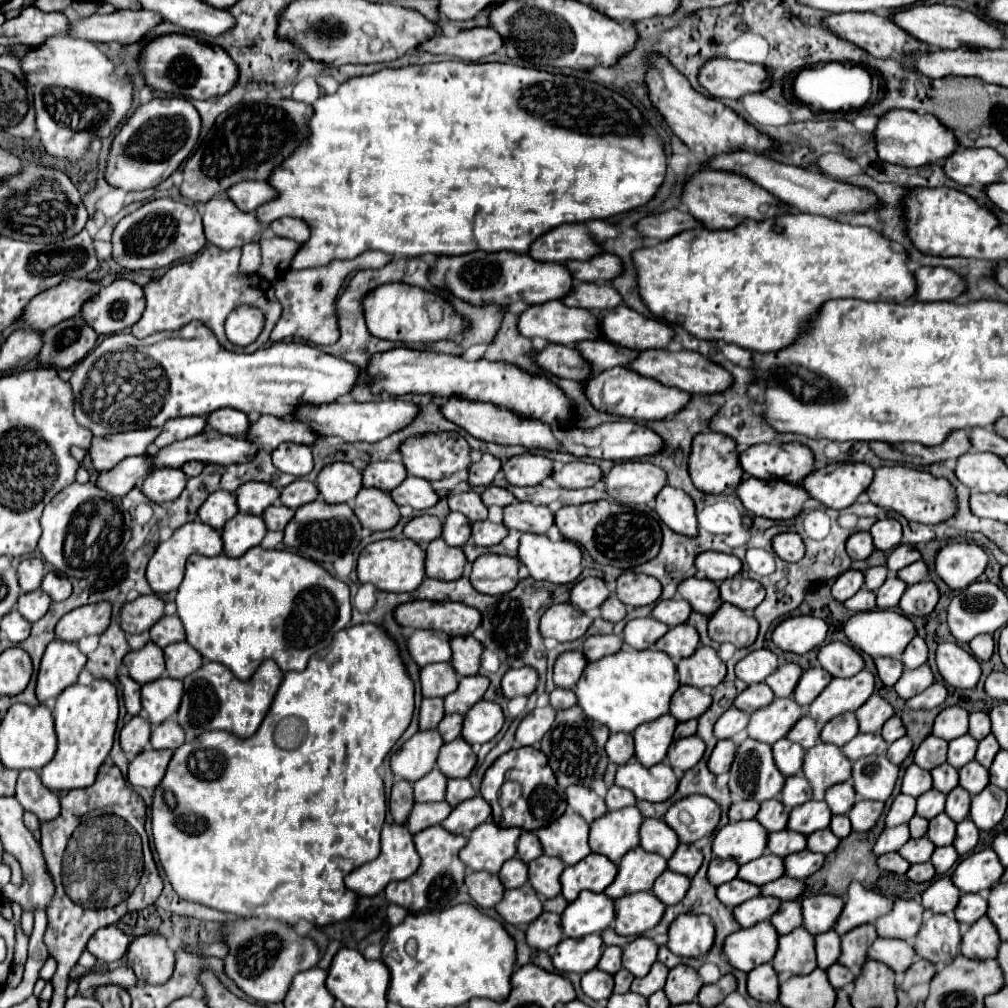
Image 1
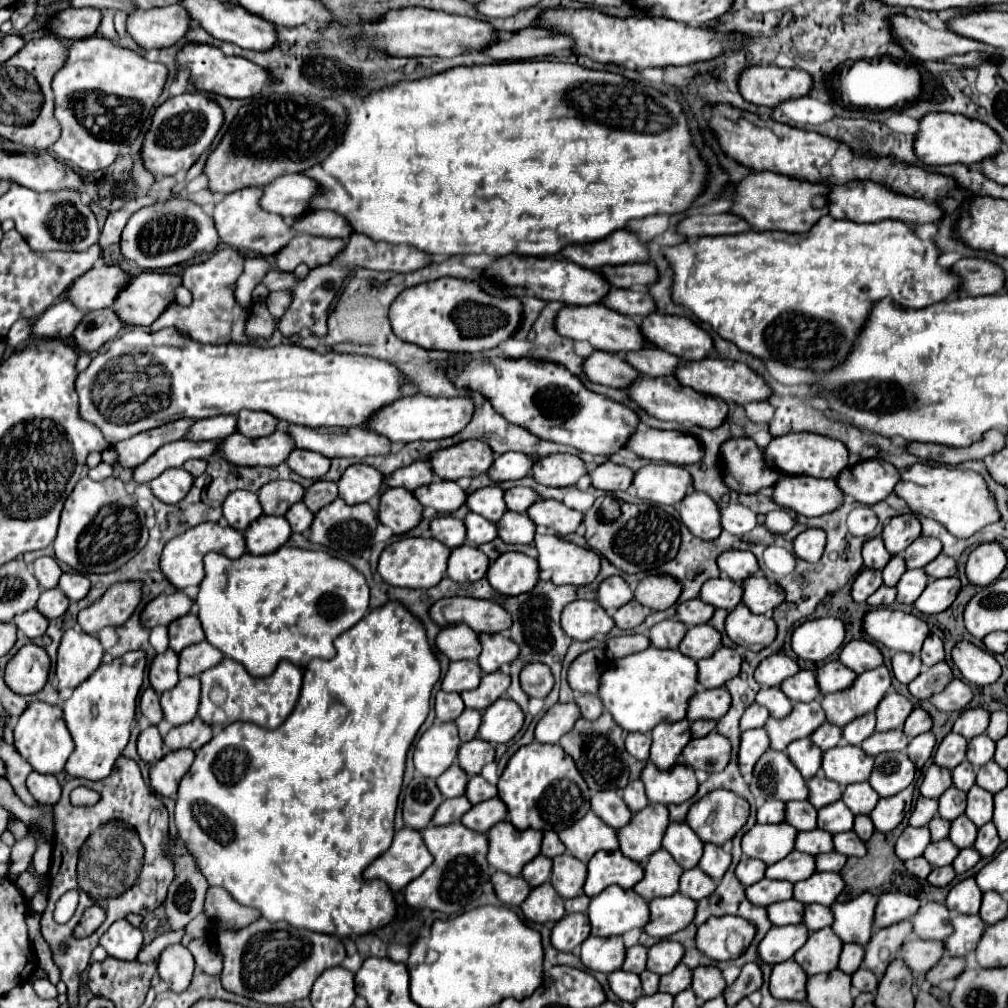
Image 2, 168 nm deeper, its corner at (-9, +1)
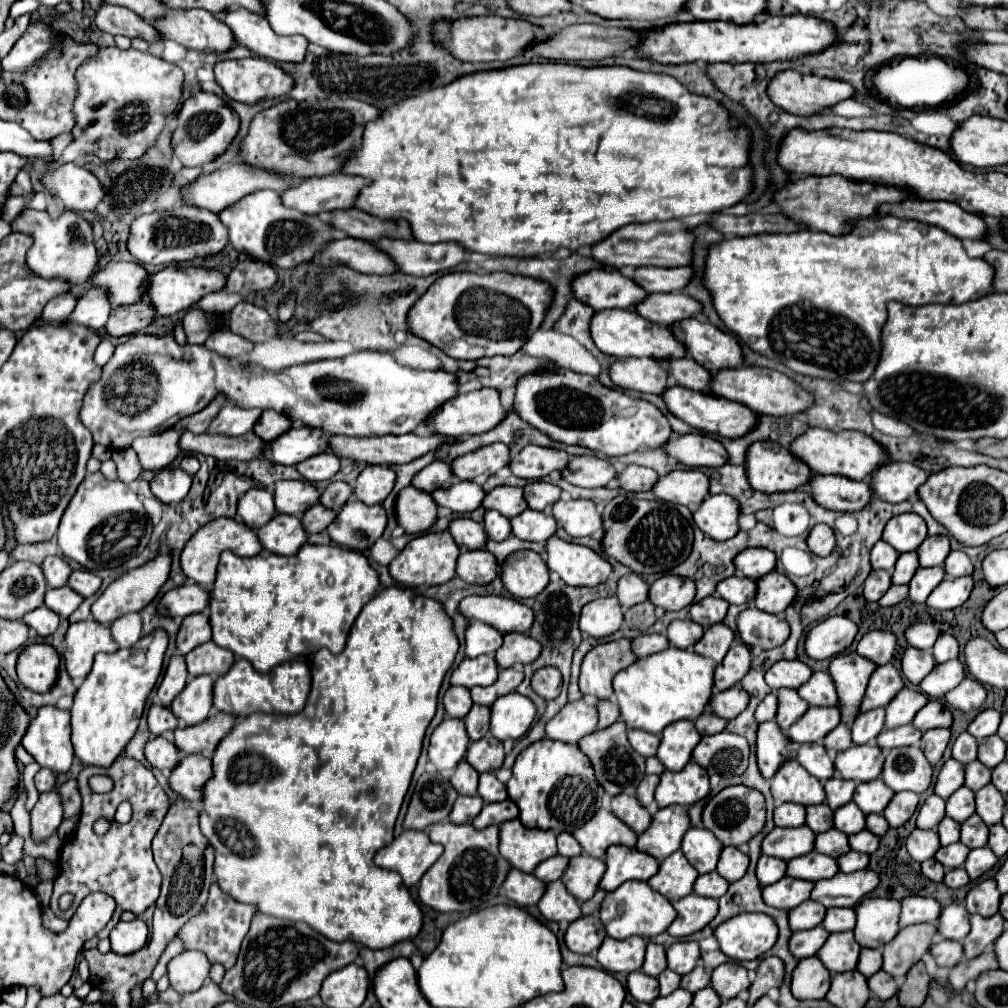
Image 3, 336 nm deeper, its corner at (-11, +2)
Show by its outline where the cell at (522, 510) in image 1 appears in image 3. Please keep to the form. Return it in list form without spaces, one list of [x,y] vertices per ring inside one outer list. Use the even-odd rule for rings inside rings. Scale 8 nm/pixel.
[[[561,498],[551,506],[551,514],[569,536],[589,536],[601,530],[601,516],[591,500]]]

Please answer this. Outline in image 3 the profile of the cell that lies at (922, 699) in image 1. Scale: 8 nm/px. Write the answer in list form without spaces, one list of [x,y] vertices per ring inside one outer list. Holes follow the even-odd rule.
[[[963,678],[959,686],[945,694],[945,702],[961,712],[977,710],[985,702],[985,688],[975,678]]]

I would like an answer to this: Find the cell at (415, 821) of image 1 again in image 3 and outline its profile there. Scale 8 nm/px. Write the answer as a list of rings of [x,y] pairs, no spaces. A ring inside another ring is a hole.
[[[457,796],[453,810],[449,814],[449,820],[453,824],[465,824],[471,822],[483,808],[483,800],[479,796]]]

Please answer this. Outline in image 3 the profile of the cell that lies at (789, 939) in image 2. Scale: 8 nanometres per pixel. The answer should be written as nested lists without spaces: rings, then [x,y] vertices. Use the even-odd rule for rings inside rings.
[[[815,926],[815,928],[809,928],[809,930],[793,932],[791,938],[789,938],[789,952],[797,960],[815,956],[815,952],[823,946],[827,936],[829,936],[829,932],[823,930],[823,926]]]

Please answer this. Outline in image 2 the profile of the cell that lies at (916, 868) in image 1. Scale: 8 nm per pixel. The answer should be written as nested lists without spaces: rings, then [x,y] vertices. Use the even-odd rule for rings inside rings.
[[[949,865],[949,867],[935,867],[933,871],[931,871],[931,875],[927,877],[927,881],[931,883],[931,885],[937,885],[937,887],[945,887],[945,885],[949,885],[953,879],[955,879],[955,869]]]

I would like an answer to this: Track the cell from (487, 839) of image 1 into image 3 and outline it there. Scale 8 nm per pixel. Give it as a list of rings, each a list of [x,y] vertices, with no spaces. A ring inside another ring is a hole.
[[[515,818],[499,826],[499,852],[521,872],[533,872],[535,866],[557,854],[555,832],[543,832],[539,828],[523,828]]]

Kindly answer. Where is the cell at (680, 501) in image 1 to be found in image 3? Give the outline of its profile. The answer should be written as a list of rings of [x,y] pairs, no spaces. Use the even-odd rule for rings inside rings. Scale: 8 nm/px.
[[[727,494],[707,496],[693,512],[693,520],[699,530],[713,540],[729,540],[739,532],[737,526],[739,504]]]

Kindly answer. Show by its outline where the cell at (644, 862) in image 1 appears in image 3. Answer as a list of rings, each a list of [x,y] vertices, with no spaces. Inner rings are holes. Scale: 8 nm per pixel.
[[[677,850],[661,862],[659,872],[653,878],[649,878],[647,884],[655,892],[663,894],[667,900],[675,902],[675,900],[691,894],[693,882],[697,876],[699,876],[699,872],[695,872],[695,868],[691,868],[687,858]]]

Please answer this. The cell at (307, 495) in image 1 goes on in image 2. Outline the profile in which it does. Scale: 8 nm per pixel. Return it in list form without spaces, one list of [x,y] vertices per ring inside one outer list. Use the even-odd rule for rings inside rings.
[[[317,481],[315,485],[311,485],[307,491],[305,491],[305,497],[303,497],[303,503],[313,511],[317,513],[319,509],[323,509],[325,505],[333,503],[335,499],[339,497],[339,489],[333,481]]]

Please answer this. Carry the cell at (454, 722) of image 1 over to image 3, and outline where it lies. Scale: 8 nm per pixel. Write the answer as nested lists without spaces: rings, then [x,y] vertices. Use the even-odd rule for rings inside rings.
[[[473,704],[471,712],[465,716],[465,726],[467,726],[467,734],[471,742],[483,738],[489,732],[489,714],[491,712],[487,706]]]

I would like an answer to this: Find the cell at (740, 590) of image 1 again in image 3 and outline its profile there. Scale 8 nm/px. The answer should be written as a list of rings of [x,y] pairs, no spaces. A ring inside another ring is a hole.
[[[765,574],[757,580],[755,606],[769,614],[783,612],[795,598],[795,586],[785,574]]]

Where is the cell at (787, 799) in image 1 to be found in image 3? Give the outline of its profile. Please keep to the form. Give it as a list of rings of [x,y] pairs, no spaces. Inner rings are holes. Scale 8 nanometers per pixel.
[[[833,776],[825,782],[825,794],[827,794],[827,804],[831,810],[851,802],[851,796],[855,792],[855,782],[853,780],[843,780],[841,776]]]

